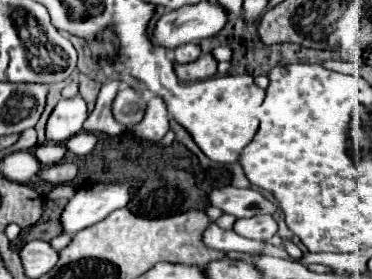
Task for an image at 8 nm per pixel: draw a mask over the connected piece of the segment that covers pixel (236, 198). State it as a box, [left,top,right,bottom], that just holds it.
[210,187,280,219]

